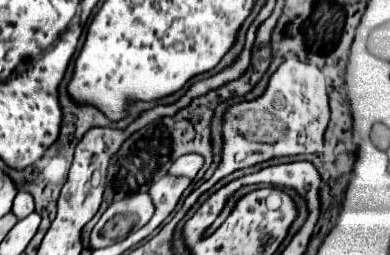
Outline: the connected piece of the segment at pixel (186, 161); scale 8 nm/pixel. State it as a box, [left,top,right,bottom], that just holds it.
[170,153,204,177]

